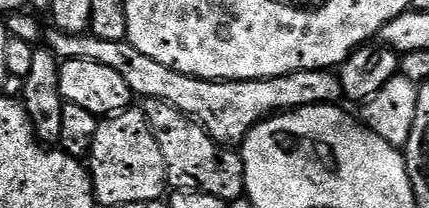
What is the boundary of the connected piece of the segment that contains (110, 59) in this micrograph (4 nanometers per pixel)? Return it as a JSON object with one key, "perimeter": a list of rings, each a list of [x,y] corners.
{"perimeter":[[[53,30],[50,50],[60,61],[66,59],[85,59],[86,61],[98,61],[98,65],[106,65],[114,69],[114,73],[119,73],[130,85],[133,96],[141,100],[157,99],[166,101],[171,107],[178,108],[182,114],[190,119],[195,119],[200,126],[208,130],[208,135],[215,143],[222,144],[223,147],[233,149],[239,148],[252,128],[263,123],[265,119],[270,119],[274,115],[285,111],[297,111],[300,107],[318,107],[321,105],[336,105],[341,102],[342,92],[340,90],[340,76],[335,70],[321,69],[319,71],[295,71],[282,77],[273,79],[238,79],[235,81],[213,81],[210,79],[196,79],[192,75],[183,75],[166,65],[158,65],[158,61],[150,61],[146,53],[138,53],[134,45],[130,42],[102,41],[91,33],[82,35],[71,35],[65,31]]]}

